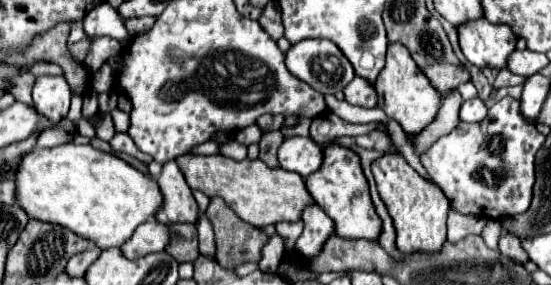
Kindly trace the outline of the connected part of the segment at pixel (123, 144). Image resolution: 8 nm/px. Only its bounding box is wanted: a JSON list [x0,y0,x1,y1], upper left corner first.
[110,132,152,164]

